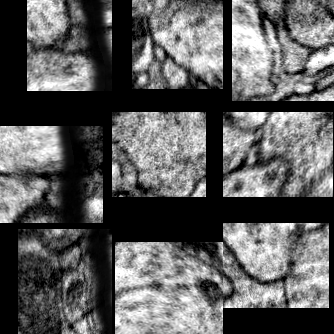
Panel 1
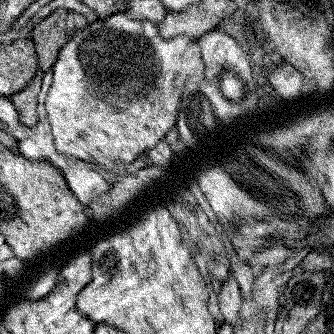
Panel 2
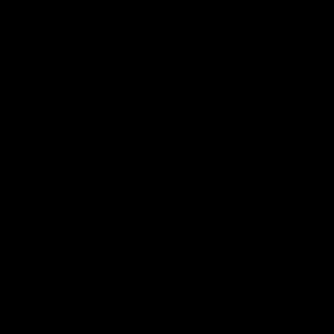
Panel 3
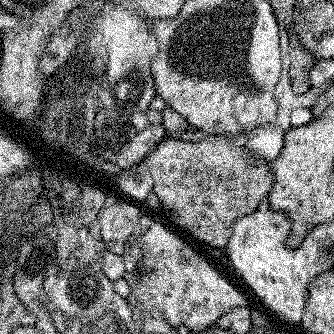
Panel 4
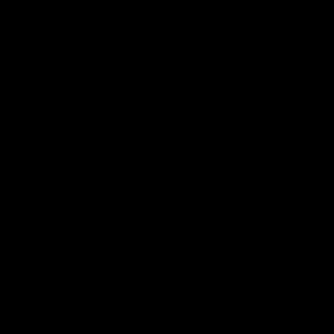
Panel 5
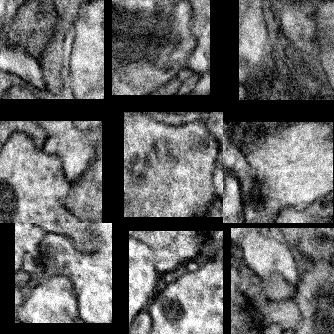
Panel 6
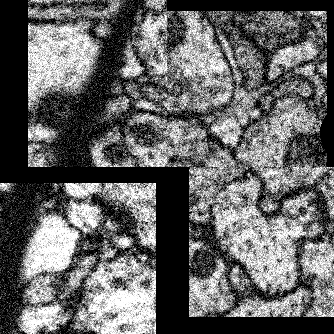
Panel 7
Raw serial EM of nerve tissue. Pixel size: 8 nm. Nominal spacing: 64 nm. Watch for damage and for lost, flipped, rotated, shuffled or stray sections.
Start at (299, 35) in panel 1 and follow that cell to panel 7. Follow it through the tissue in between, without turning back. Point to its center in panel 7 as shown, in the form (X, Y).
(273, 27)

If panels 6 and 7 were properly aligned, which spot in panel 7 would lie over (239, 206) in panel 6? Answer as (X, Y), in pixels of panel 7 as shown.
(62, 194)

